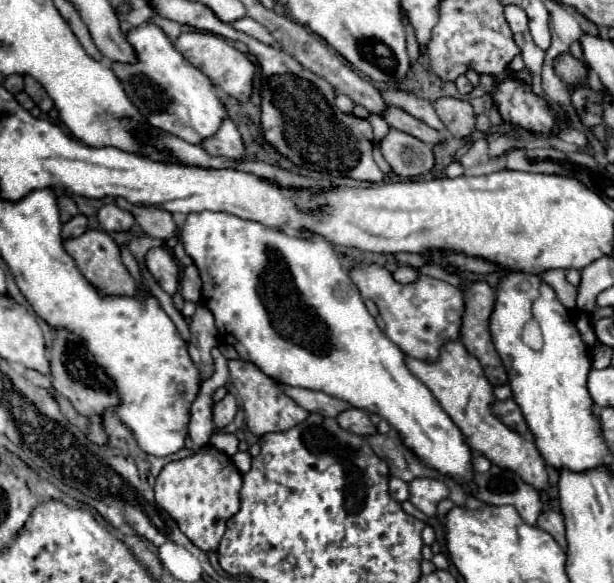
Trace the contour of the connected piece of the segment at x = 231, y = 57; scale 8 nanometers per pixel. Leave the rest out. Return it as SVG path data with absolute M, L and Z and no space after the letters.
M185 32L181 34L173 46L193 64L197 66L201 72L205 72L211 82L225 94L247 102L249 94L251 94L251 82L253 82L253 74L255 74L255 66L253 62L239 50L235 50L225 38L209 34L209 32Z

